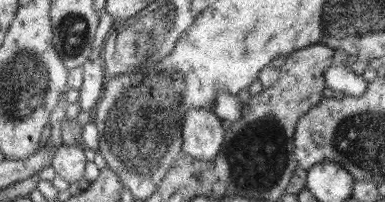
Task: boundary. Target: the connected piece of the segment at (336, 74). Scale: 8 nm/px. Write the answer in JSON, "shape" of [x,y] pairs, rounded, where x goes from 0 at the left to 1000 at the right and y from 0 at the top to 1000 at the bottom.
{"shape":[[[868,317],[855,327],[842,356],[844,426],[891,465],[932,480],[953,450],[958,411],[940,391],[940,371],[919,361],[904,317]]]}

